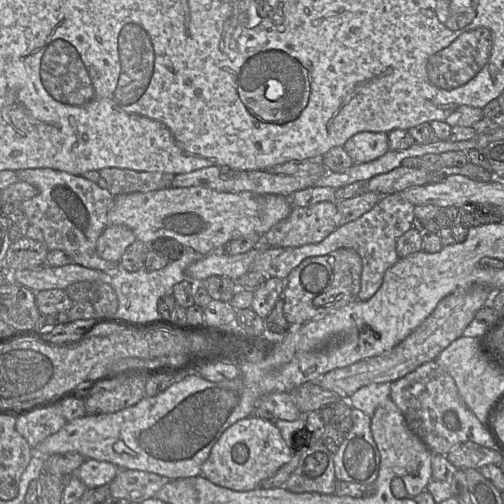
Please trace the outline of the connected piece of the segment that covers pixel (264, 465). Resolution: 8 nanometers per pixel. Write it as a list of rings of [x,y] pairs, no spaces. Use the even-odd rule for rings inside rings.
[[[248,416],[228,427],[213,445],[201,467],[201,475],[212,483],[235,491],[250,491],[274,475],[292,458],[276,425],[266,419]]]

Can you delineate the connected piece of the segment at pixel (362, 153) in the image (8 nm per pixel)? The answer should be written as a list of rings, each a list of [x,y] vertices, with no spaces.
[[[362,131],[350,137],[343,147],[353,163],[370,162],[389,150],[388,133]]]

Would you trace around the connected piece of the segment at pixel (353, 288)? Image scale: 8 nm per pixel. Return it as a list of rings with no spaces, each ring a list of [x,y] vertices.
[[[339,248],[324,256],[304,259],[285,279],[285,287],[280,298],[284,300],[283,314],[289,325],[301,325],[318,320],[337,309],[358,300],[361,287],[362,261],[352,248]]]

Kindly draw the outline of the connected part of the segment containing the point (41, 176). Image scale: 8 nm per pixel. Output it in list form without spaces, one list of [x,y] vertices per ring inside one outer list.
[[[34,168],[15,171],[19,181],[25,181],[37,188],[38,193],[19,204],[27,217],[29,225],[36,226],[42,231],[44,242],[48,250],[60,250],[67,254],[73,263],[97,270],[101,273],[110,273],[118,269],[118,263],[100,258],[96,252],[97,240],[107,226],[107,214],[115,196],[109,190],[99,187],[96,183],[83,176],[73,175],[64,171],[49,168]]]

